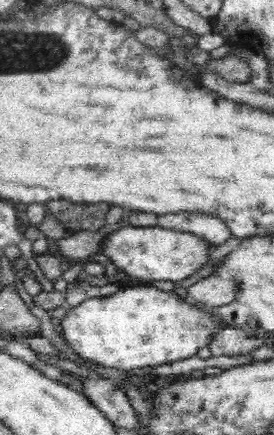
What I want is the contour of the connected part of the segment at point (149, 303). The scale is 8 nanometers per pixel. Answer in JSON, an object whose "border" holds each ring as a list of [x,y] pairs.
{"border":[[[133,286],[119,288],[113,295],[106,298],[91,298],[81,306],[68,309],[67,315],[61,320],[64,339],[75,352],[106,367],[115,367],[124,371],[141,367],[156,367],[162,363],[171,363],[179,359],[189,359],[199,353],[199,349],[209,347],[216,333],[231,328],[221,317],[219,309],[213,311],[214,305],[195,303],[177,296],[172,291],[161,291],[161,287]]]}

